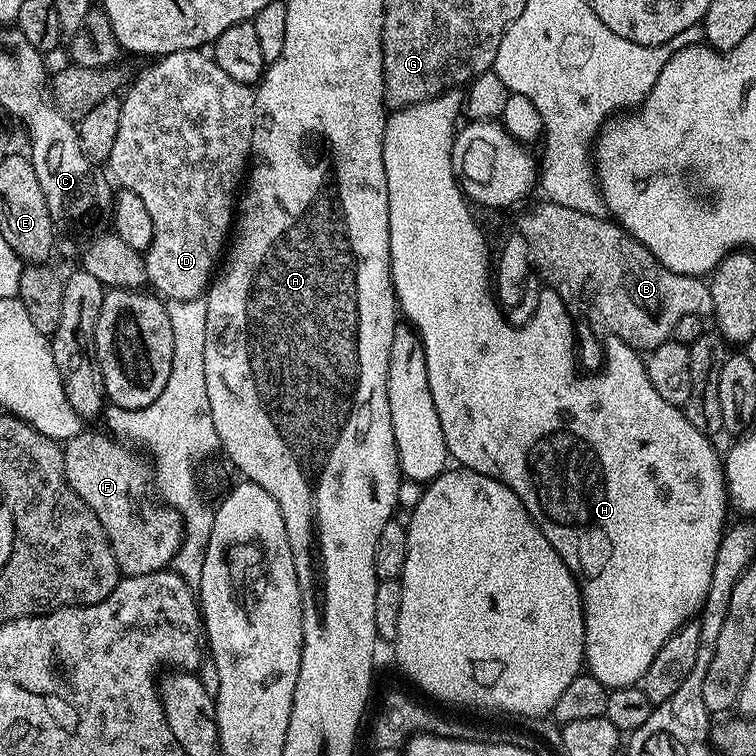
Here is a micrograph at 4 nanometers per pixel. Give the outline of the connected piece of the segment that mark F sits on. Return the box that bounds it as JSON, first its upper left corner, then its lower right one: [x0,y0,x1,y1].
[63,430,184,576]

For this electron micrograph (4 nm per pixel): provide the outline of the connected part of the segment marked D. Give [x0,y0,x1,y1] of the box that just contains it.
[106,50,256,302]

